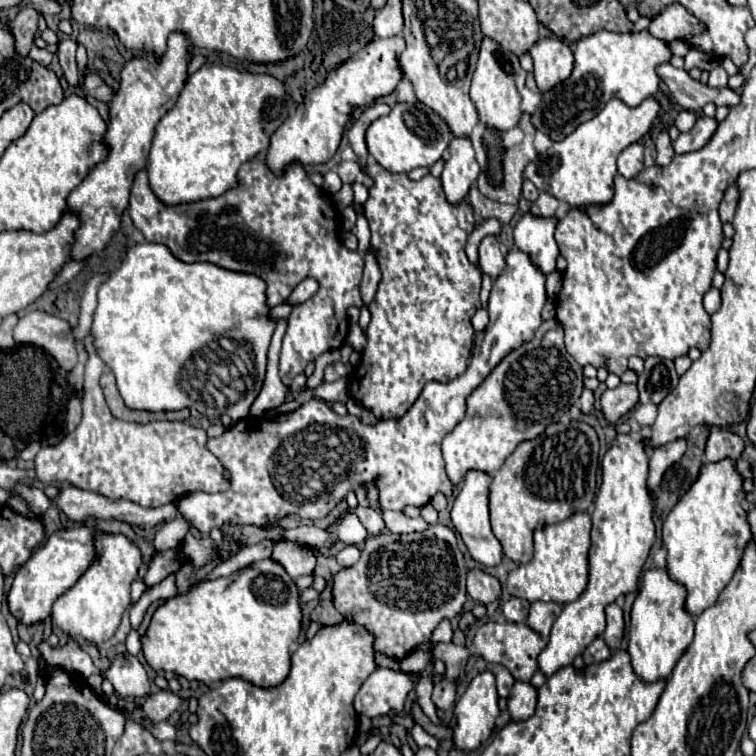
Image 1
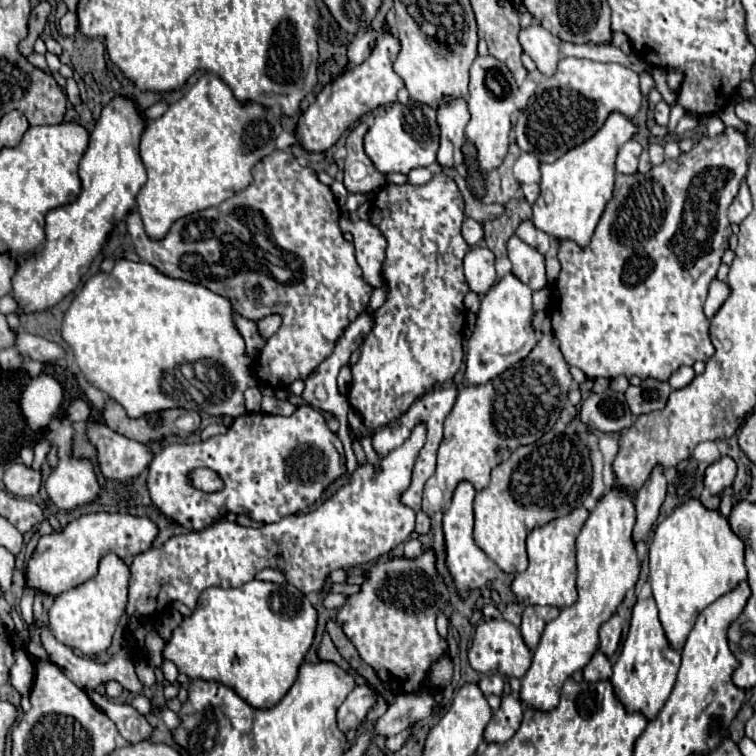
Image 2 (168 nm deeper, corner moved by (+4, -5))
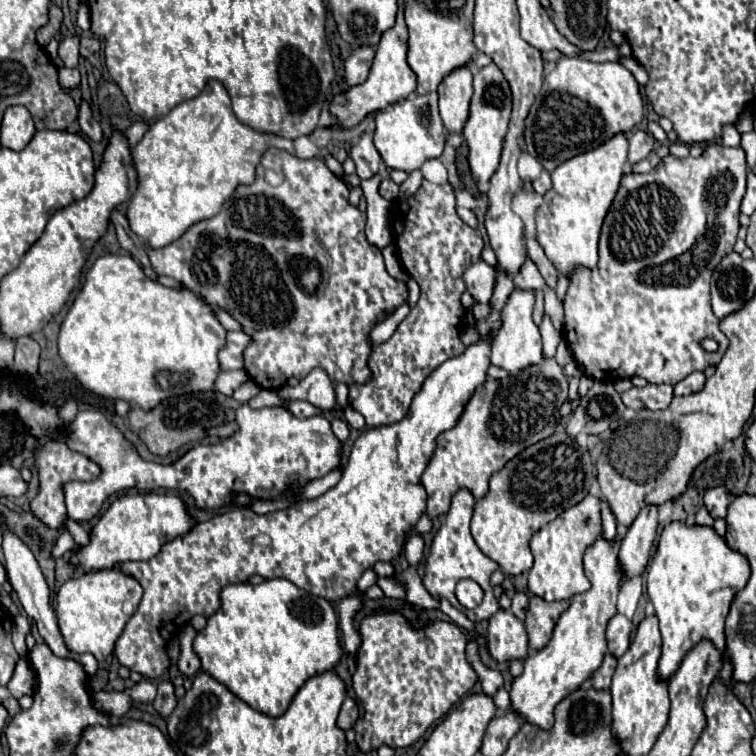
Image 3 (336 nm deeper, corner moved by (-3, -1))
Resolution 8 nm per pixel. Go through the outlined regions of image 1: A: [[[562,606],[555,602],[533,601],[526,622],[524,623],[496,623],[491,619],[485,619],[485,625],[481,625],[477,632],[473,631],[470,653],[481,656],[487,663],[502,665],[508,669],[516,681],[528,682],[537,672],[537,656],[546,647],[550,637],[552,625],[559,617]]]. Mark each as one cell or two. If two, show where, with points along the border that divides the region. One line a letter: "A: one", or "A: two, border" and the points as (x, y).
A: two, border (526, 622), (535, 631), (545, 642)

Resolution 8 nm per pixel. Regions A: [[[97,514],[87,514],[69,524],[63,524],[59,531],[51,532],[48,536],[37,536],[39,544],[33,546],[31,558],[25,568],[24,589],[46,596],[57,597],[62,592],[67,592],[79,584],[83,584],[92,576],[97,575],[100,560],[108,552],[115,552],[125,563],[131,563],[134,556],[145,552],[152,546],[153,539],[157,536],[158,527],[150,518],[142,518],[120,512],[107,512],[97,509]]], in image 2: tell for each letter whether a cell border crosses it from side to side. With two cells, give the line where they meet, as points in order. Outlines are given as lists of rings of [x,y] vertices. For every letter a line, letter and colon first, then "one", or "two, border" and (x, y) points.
A: one

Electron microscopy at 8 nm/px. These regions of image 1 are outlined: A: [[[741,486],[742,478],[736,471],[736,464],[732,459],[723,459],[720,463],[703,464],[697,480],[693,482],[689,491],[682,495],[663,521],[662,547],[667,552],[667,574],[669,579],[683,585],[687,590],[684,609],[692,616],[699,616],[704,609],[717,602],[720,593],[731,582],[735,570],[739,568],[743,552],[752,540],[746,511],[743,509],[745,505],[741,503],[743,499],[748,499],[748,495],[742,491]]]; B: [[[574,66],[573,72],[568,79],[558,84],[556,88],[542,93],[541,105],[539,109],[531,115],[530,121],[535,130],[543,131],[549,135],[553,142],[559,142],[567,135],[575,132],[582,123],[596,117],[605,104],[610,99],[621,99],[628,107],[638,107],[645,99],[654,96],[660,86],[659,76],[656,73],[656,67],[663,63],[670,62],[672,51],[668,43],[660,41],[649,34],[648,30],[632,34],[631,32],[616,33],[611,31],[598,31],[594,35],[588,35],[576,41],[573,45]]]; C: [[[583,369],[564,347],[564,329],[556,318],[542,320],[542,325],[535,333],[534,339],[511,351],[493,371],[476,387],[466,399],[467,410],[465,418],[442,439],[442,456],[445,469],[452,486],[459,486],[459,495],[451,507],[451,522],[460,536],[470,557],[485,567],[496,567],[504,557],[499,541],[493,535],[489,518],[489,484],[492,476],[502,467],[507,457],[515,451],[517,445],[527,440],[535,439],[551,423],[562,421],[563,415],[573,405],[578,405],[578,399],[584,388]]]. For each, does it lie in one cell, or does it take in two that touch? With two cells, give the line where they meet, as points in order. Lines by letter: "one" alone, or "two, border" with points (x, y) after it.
A: one
B: one
C: two, border (491, 476), (482, 470), (470, 469), (464, 475), (460, 485)

